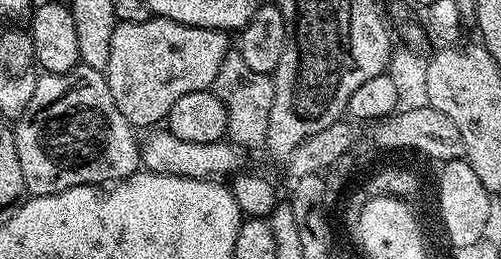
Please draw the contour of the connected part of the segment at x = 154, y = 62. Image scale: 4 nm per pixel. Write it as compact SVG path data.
M159 17L137 23L117 23L114 37L110 37L110 61L106 72L110 97L114 97L118 113L122 113L133 128L155 128L167 120L178 97L211 88L229 50L227 31L182 25Z

